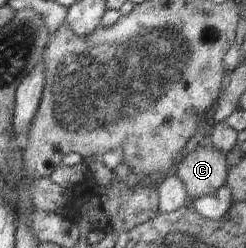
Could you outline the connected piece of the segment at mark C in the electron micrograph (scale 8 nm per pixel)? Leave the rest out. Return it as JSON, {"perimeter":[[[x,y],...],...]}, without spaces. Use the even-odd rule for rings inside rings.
{"perimeter":[[[201,144],[181,158],[174,172],[185,184],[187,200],[192,203],[193,200],[211,194],[226,184],[226,154]]]}

